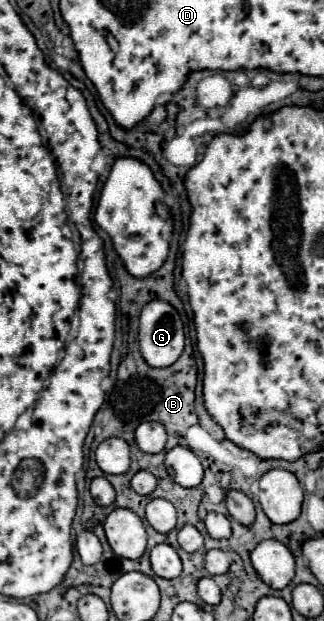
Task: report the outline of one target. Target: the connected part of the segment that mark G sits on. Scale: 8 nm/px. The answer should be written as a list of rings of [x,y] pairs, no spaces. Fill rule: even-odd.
[[[151,300],[141,310],[139,350],[147,364],[165,368],[177,362],[185,346],[183,322],[177,310],[163,300]]]

